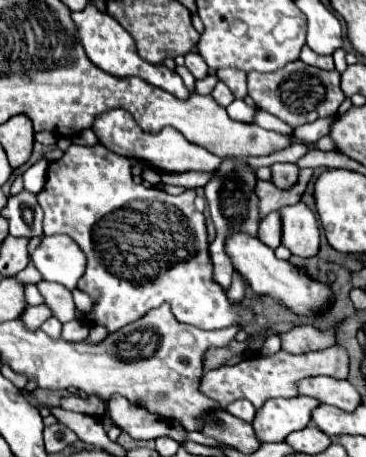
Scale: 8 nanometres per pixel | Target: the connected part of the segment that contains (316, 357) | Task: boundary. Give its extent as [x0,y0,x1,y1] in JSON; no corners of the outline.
[201,348,349,408]

